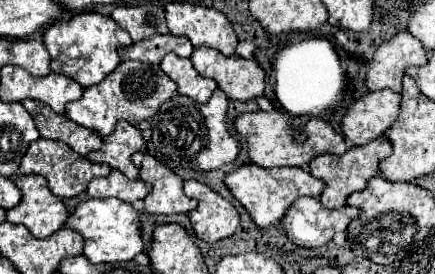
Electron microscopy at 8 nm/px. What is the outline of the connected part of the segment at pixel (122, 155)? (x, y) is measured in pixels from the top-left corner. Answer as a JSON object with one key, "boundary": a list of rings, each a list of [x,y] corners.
{"boundary":[[[118,121],[112,135],[104,137],[100,151],[92,151],[88,159],[92,163],[106,163],[112,169],[122,171],[128,179],[138,179],[138,169],[132,163],[132,155],[144,145],[142,133],[138,127],[128,121]]]}

